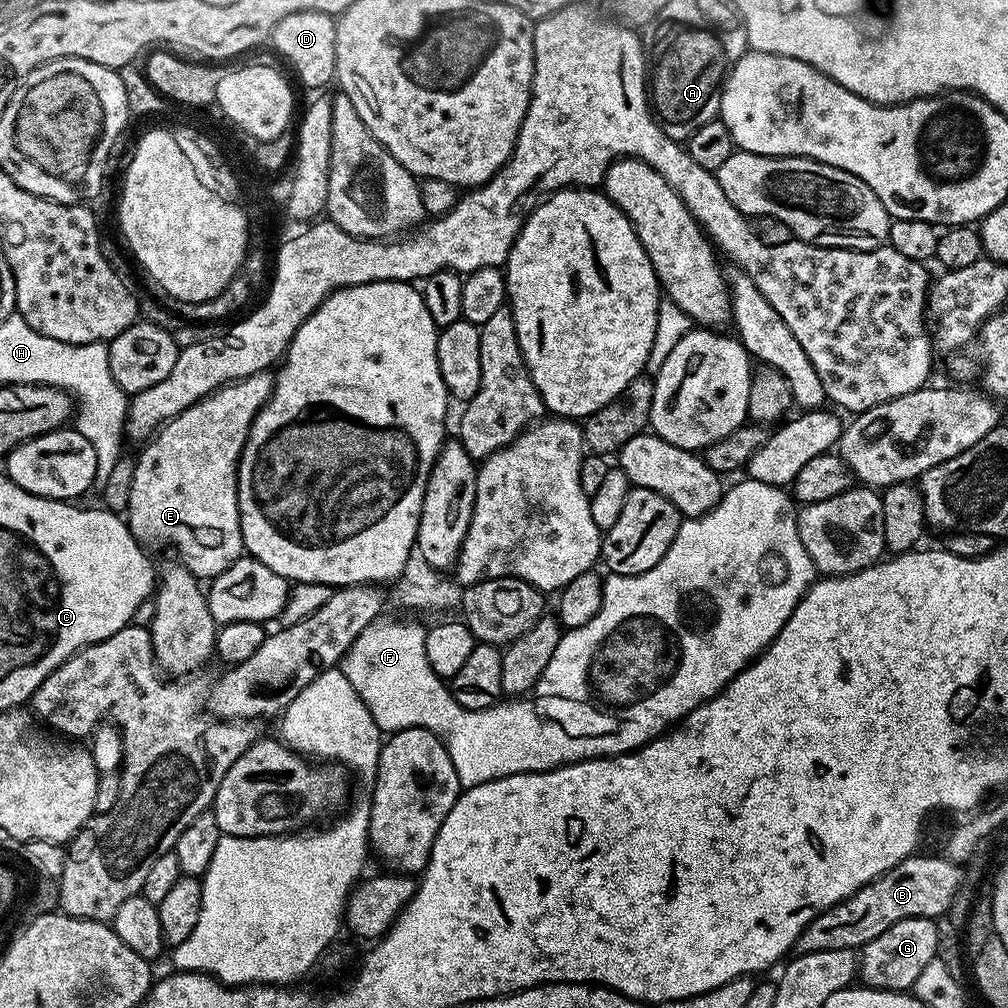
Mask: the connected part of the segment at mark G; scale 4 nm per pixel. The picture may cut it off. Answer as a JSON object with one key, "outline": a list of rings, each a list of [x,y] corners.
{"outline":[[[906,918],[902,922],[894,922],[890,930],[885,930],[883,934],[878,934],[870,942],[866,942],[864,947],[858,952],[858,976],[865,988],[877,988],[883,992],[908,992],[912,984],[922,974],[925,966],[930,966],[938,956],[938,930],[936,920],[926,918]]]}

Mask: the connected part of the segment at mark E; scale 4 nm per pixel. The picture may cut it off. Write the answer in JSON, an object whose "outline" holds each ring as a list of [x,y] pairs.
{"outline":[[[266,371],[237,380],[235,384],[225,384],[205,400],[182,410],[182,414],[169,420],[143,445],[144,453],[136,460],[134,486],[130,486],[126,513],[128,529],[141,546],[169,544],[180,555],[177,556],[179,563],[186,565],[198,578],[215,578],[240,559],[244,552],[244,539],[238,510],[236,471],[250,426],[264,403],[271,398],[273,383],[273,373]]]}

